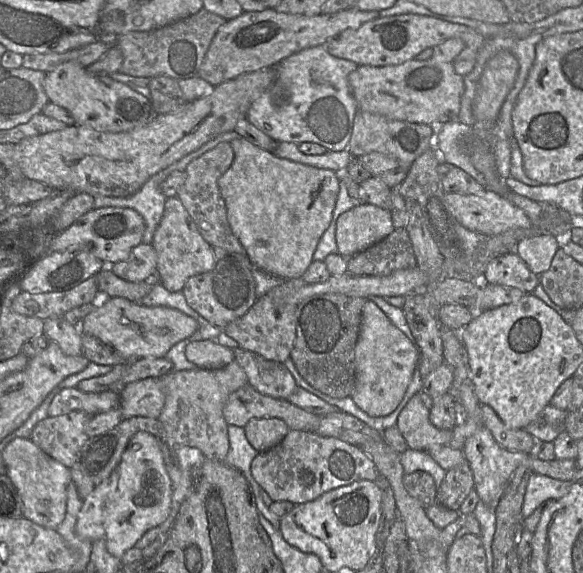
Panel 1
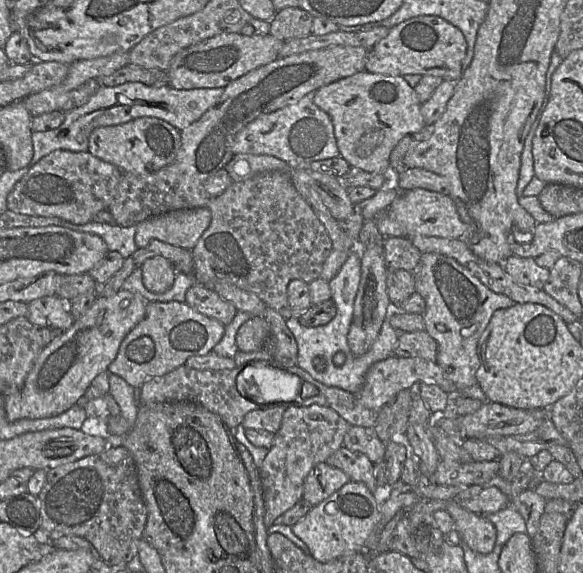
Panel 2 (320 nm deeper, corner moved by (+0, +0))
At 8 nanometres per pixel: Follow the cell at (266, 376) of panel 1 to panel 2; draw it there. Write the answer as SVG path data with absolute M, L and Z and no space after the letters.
M318 404L307 407L290 406L285 409L281 426L277 433L275 433L274 443L260 467L265 502L264 524L267 530L275 524L274 522L277 517L283 515L302 499L304 482L307 475L314 466L326 462L334 452L343 446L343 439L349 427L350 424L334 410Z

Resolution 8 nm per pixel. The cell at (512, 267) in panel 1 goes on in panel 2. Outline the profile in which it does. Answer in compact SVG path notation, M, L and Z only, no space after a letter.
M512 255L503 264L505 272L519 285L543 289L550 270L539 267L533 258Z

